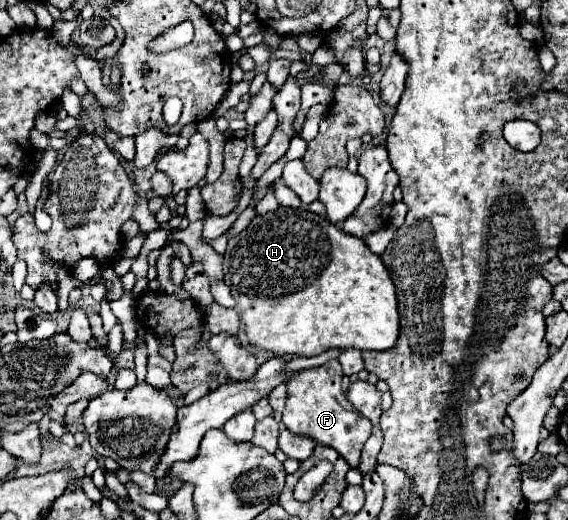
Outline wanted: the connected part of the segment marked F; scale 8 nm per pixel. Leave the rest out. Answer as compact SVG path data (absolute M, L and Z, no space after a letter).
M330 360L320 368L302 370L286 386L288 386L288 400L286 400L286 410L282 412L284 426L298 436L312 438L316 444L338 450L338 454L342 454L352 468L358 468L360 450L370 436L370 420L366 420L342 394L340 362Z

